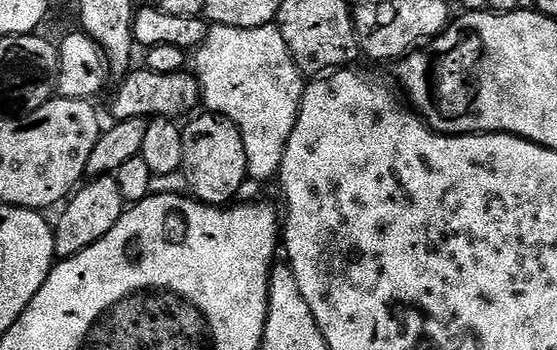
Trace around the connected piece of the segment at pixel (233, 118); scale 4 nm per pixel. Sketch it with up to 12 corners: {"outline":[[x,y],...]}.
{"outline":[[213,26],[203,106],[279,176],[306,86],[279,27]]}

